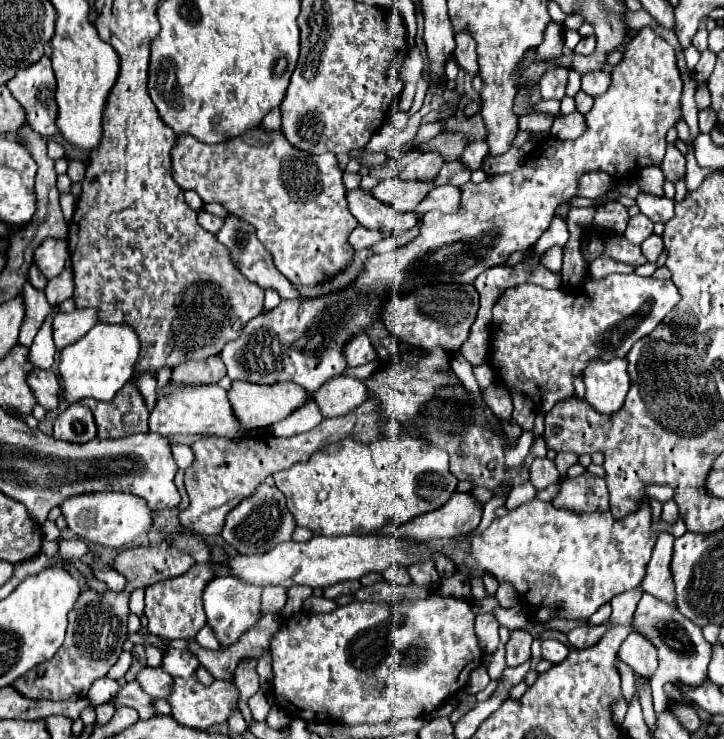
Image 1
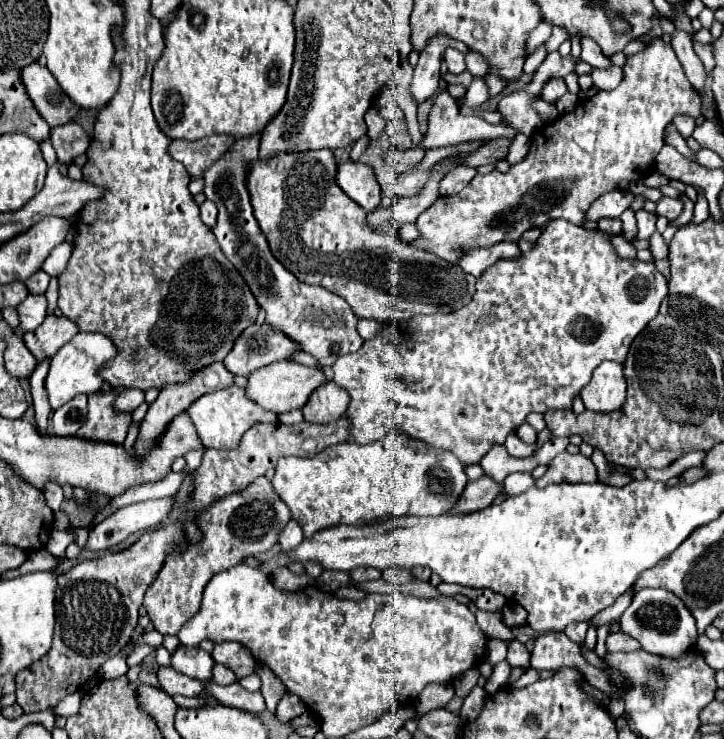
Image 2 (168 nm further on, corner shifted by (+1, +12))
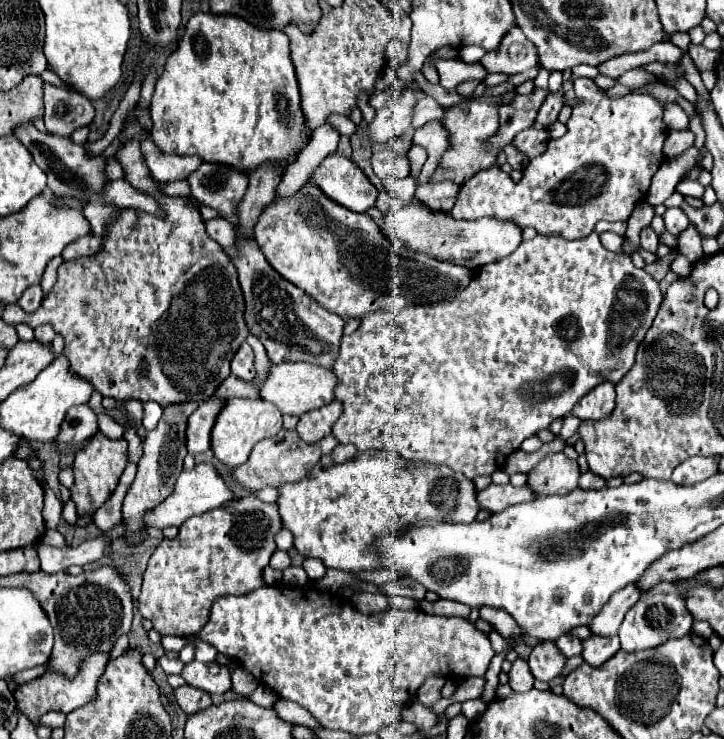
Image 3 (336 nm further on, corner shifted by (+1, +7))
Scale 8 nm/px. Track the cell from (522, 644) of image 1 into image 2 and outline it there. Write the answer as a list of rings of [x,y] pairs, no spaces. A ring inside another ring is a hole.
[[[513,640],[513,642],[509,644],[507,662],[509,662],[513,668],[529,668],[529,652],[527,652],[525,644]]]

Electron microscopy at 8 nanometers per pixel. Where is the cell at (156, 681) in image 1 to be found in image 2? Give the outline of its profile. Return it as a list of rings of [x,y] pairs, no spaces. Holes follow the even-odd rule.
[[[171,666],[159,670],[159,682],[169,696],[199,696],[203,692],[203,684],[197,680],[189,680],[189,676],[175,672]]]

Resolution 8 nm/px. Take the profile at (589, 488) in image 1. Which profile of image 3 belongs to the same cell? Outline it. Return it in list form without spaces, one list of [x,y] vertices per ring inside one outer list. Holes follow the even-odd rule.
[[[563,453],[547,455],[535,469],[529,471],[529,489],[537,495],[561,495],[579,487],[579,465]]]

